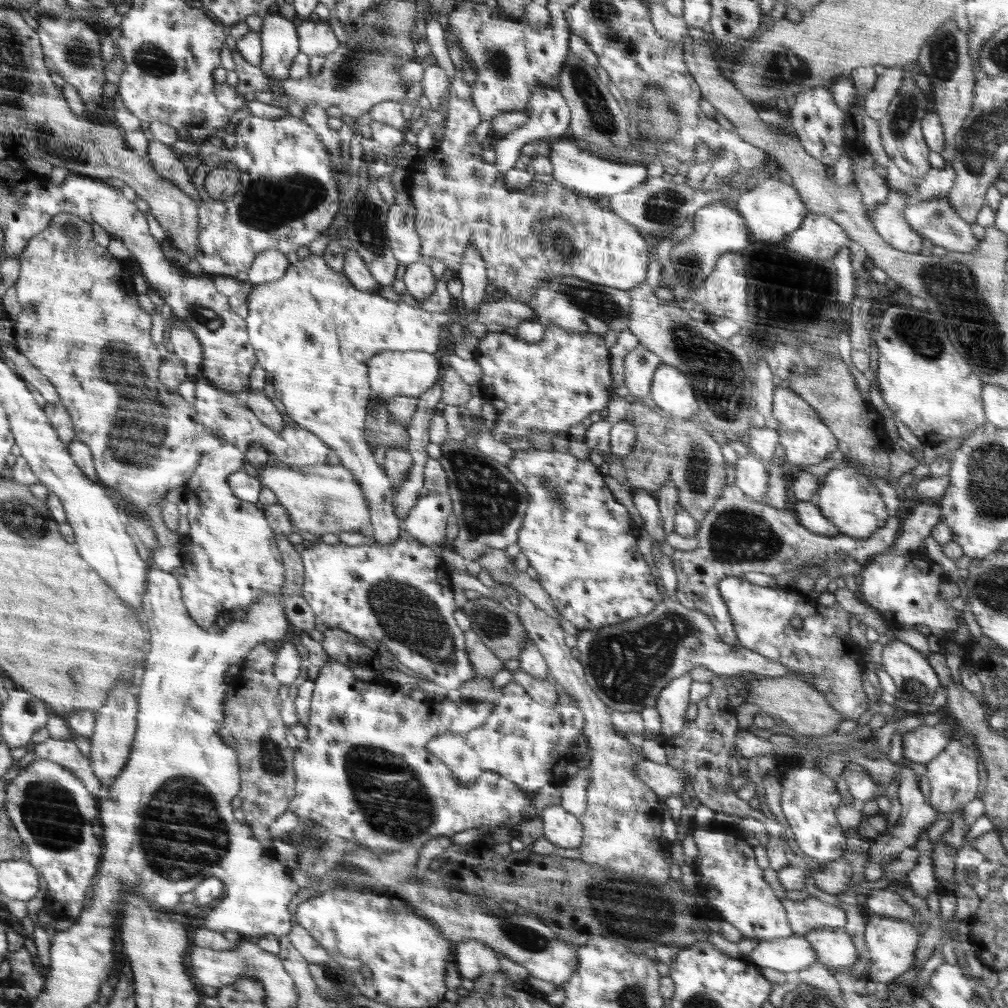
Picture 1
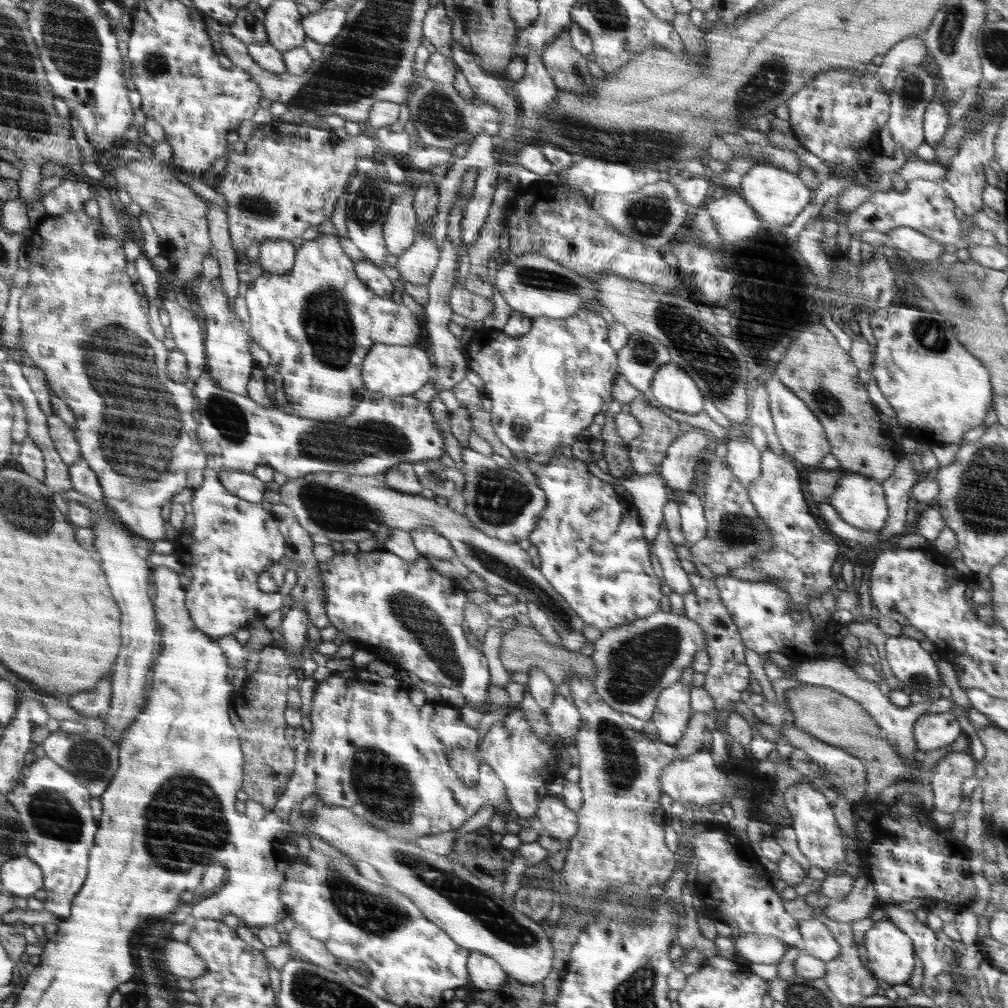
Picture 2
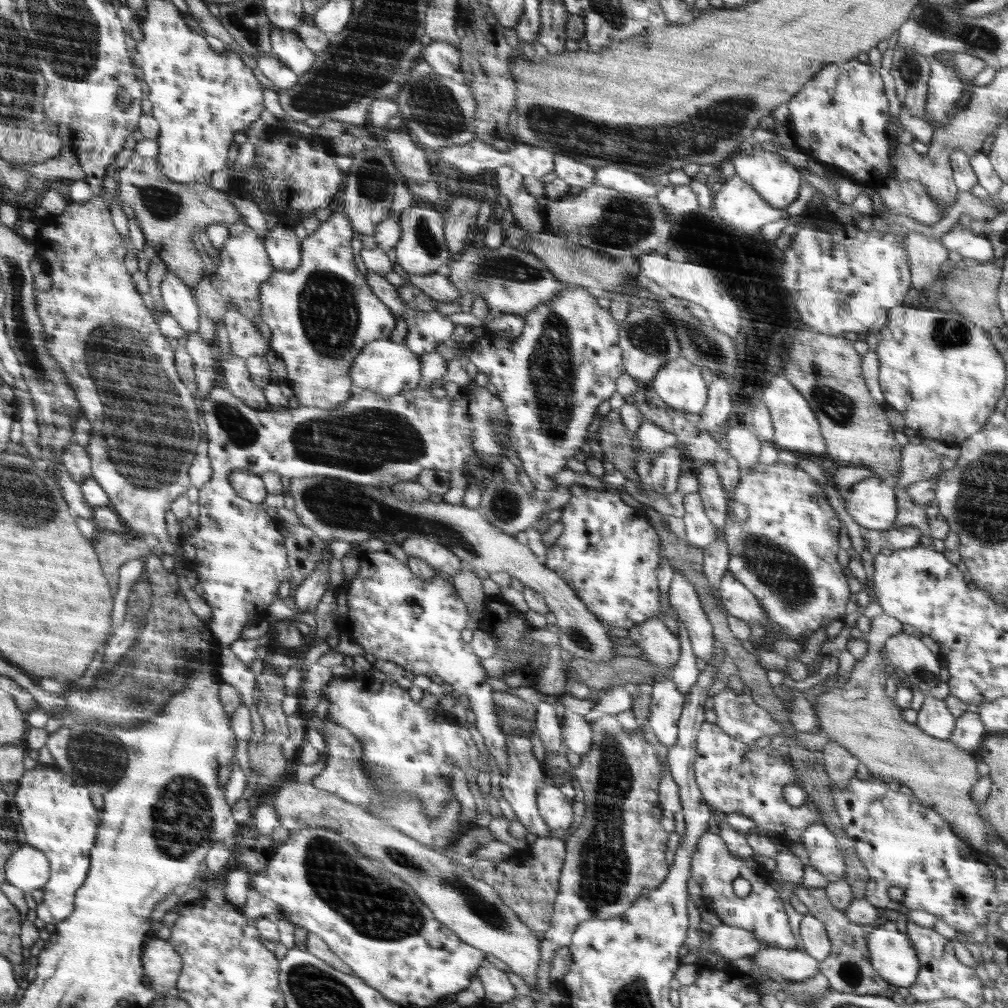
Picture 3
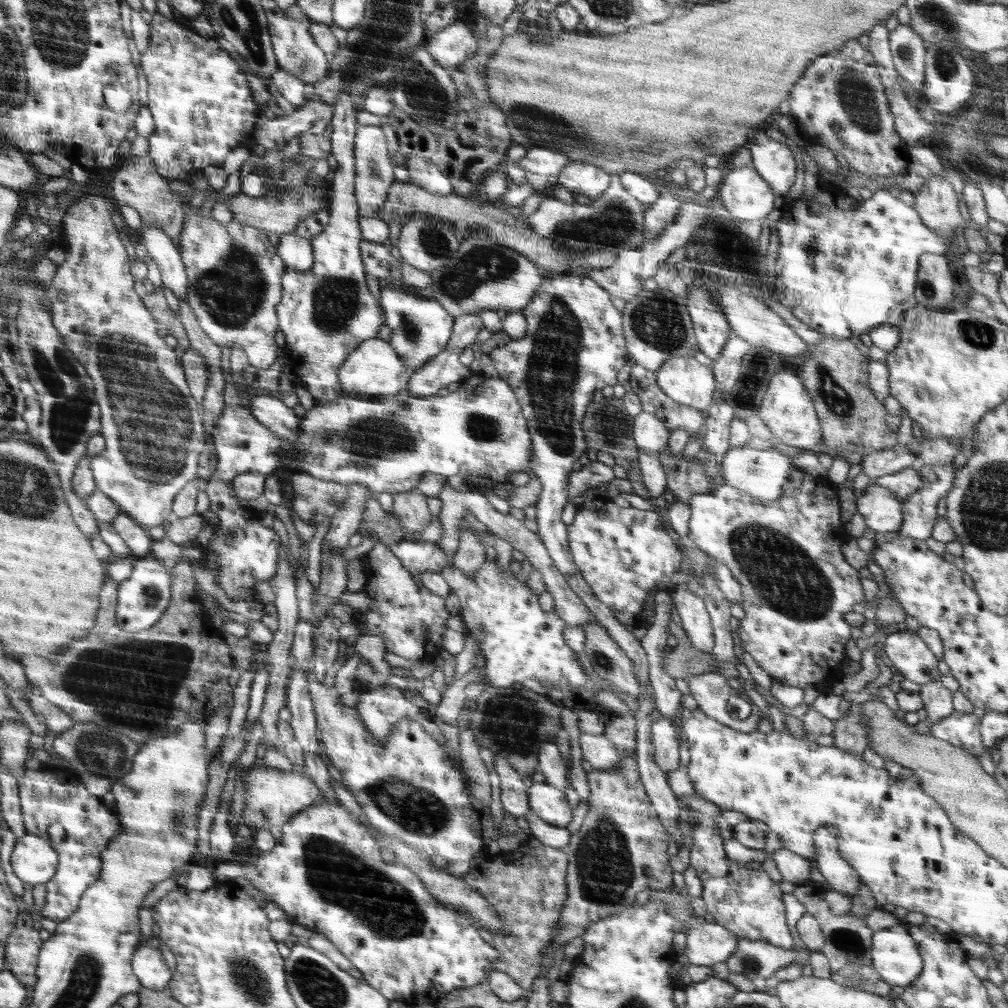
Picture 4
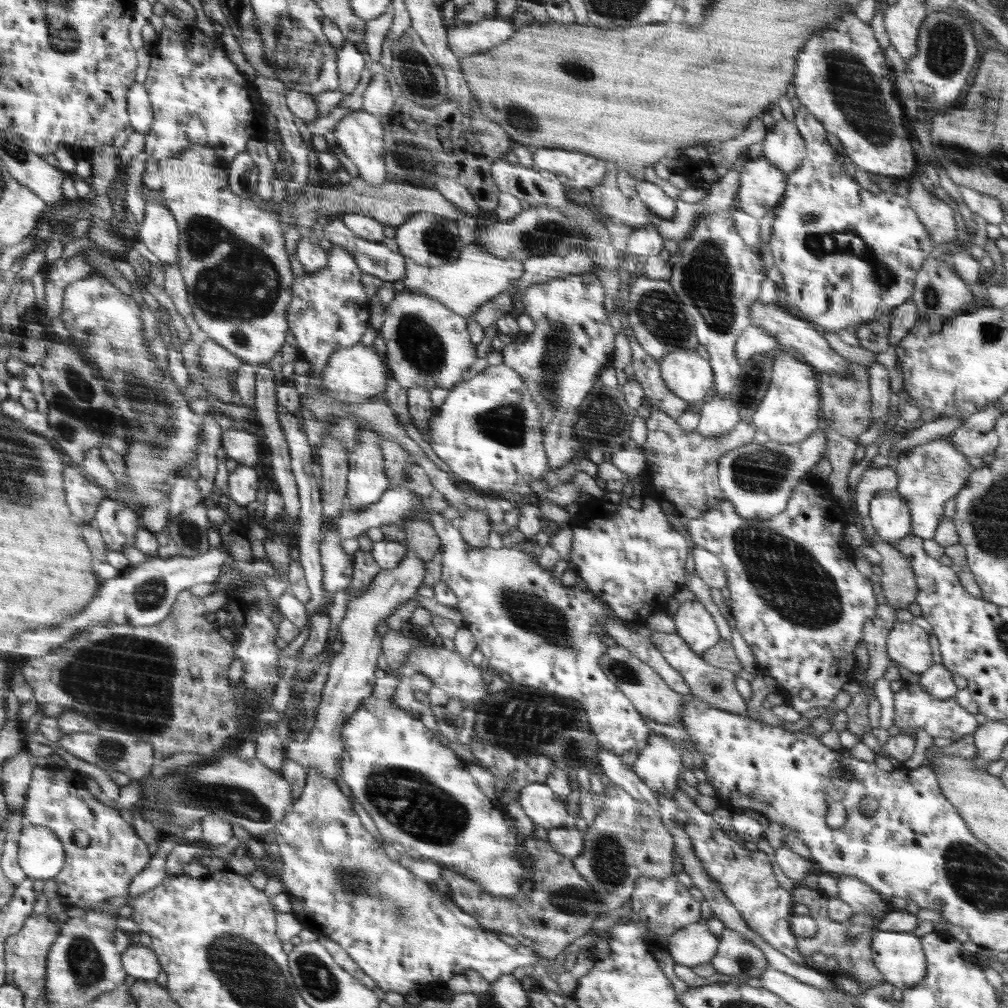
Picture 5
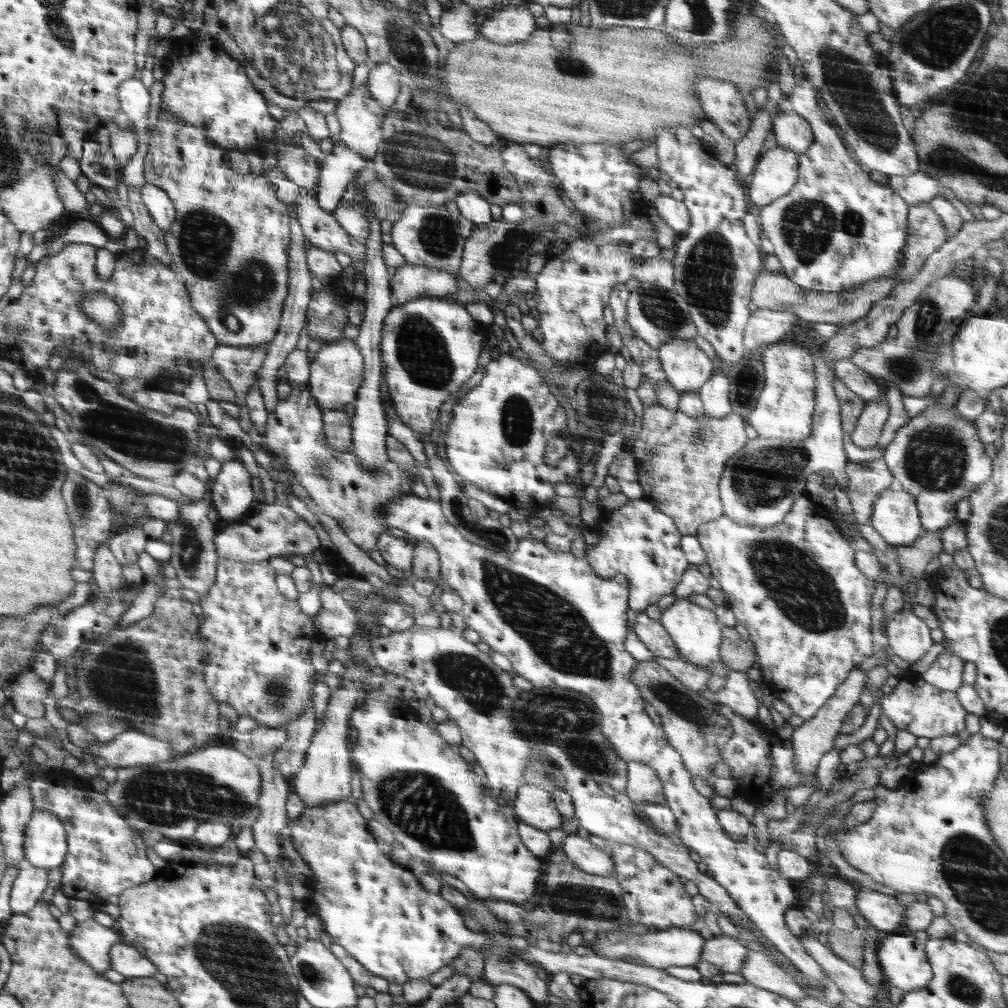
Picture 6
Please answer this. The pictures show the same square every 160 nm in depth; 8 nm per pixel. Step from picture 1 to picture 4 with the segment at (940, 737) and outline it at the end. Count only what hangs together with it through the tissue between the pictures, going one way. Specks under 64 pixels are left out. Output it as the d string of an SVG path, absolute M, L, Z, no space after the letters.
M939 680L922 685L919 696L924 702L926 720L912 725L920 734L929 733L937 720L942 720L953 713L953 693L947 690Z

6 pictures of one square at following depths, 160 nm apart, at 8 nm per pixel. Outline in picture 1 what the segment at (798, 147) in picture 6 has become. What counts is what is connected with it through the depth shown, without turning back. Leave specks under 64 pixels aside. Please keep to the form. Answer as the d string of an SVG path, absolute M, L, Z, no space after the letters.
M767 178L750 190L744 191L734 203L746 223L749 235L762 242L780 242L785 236L801 227L809 214L795 186L788 185L778 178Z

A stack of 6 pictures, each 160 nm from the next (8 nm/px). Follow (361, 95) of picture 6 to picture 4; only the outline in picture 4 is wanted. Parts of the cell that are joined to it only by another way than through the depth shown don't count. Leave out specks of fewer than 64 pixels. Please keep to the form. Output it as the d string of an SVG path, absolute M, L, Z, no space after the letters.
M358 126L355 133L355 198L359 217L375 217L387 201L390 188L395 184L395 164L388 158L387 141L379 126Z

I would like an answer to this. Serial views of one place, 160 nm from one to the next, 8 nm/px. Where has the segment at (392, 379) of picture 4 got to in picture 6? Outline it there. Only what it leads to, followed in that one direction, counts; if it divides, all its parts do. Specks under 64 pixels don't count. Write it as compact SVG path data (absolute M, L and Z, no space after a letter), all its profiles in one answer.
M342 338L323 346L309 368L309 390L323 410L350 409L363 386L366 360L354 340Z

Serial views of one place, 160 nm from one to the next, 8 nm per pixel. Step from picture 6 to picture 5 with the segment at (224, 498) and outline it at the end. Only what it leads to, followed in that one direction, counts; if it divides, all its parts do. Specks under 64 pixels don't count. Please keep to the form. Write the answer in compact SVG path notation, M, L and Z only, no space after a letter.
M238 465L234 471L229 473L229 492L226 496L232 498L236 504L246 507L246 504L254 502L256 492L258 492L258 484L260 484L260 478L254 472L254 468Z

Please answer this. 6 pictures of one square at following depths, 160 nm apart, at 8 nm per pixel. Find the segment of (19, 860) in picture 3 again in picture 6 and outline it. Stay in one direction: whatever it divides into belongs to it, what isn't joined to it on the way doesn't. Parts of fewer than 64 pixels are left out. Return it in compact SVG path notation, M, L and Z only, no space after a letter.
M36 808L24 837L24 856L32 866L52 869L66 860L67 829L51 810Z

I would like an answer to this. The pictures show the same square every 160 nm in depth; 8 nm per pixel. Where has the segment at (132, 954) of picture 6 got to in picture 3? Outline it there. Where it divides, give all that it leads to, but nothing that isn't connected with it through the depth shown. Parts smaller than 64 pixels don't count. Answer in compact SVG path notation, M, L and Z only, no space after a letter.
M152 938L143 954L144 976L151 982L155 992L175 991L182 970L179 951L167 940Z

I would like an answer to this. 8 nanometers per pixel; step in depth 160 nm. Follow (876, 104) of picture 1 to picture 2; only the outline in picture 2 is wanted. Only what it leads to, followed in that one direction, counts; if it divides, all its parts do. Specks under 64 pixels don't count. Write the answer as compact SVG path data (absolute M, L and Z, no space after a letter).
M918 34L920 38L906 38L898 46L894 46L886 56L883 56L883 62L877 66L877 76L880 79L880 85L884 87L884 93L890 94L894 87L896 74L909 64L920 64L927 55L927 50L923 41L923 34Z

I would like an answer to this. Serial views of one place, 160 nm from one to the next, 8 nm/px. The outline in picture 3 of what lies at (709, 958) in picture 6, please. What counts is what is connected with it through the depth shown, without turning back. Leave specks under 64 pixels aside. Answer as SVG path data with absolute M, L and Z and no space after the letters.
M766 945L750 956L754 964L768 970L775 970L785 979L806 980L819 973L819 960L799 949L782 949Z

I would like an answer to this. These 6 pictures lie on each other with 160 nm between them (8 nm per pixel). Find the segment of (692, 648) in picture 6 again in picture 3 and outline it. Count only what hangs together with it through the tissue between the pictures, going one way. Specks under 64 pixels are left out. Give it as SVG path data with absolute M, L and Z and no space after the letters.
M673 570L674 578L669 588L669 600L674 616L684 624L691 640L693 655L708 663L715 652L717 641L713 628L702 609L702 604L694 586L678 570Z

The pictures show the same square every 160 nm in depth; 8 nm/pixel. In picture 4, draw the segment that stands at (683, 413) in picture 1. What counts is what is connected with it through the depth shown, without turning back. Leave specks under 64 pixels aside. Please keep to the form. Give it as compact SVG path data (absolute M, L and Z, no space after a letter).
M693 357L670 358L657 370L657 385L678 404L704 413L713 401L712 369Z

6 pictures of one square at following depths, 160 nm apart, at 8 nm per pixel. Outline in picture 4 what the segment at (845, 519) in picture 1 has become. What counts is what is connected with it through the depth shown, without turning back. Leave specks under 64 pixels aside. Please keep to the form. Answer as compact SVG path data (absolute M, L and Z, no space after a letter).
M871 482L856 499L856 510L876 533L898 532L903 523L903 501L888 488Z

